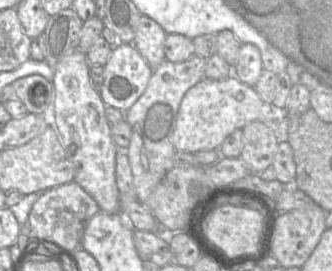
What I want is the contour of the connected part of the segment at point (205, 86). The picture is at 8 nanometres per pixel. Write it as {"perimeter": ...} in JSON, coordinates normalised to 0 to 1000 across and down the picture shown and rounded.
{"perimeter":[[[708,277],[669,295],[611,288],[554,351],[521,491],[530,557],[587,568],[599,557],[660,550],[672,520],[711,476],[759,450],[789,450],[831,498],[837,531],[867,520],[870,428],[861,399],[795,376],[768,332]]]}

